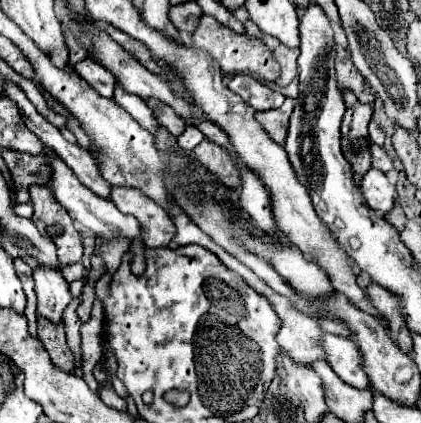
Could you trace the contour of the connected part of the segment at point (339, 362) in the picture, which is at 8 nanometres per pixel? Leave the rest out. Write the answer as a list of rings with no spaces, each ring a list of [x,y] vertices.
[[[321,332],[321,346],[327,354],[327,364],[333,368],[333,372],[355,388],[369,388],[369,378],[359,370],[359,362],[355,358],[359,356],[359,350],[355,350],[355,342],[349,338]]]

